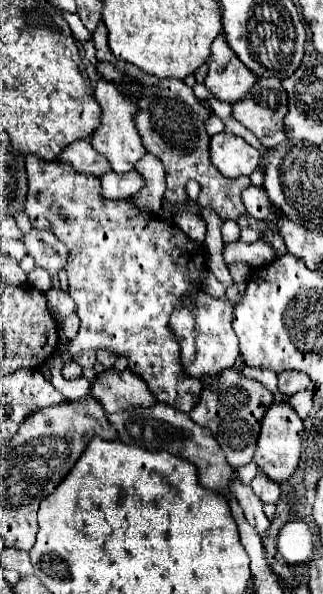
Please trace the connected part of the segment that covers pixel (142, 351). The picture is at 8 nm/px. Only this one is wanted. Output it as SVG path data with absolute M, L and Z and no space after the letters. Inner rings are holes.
M33 154L25 156L27 166L27 202L25 214L29 216L33 228L53 232L67 248L69 258L65 272L69 276L69 296L77 304L77 316L81 320L77 336L67 348L61 350L61 358L71 362L75 354L83 350L111 348L115 354L129 356L129 370L139 376L149 392L181 410L191 412L203 390L201 380L185 376L179 360L179 344L169 332L169 314L201 286L201 272L205 266L205 248L193 244L179 228L167 224L159 218L147 216L135 208L131 200L105 200L97 192L97 176L85 176L83 172L73 172L67 164L47 162Z

